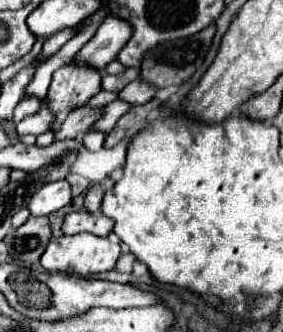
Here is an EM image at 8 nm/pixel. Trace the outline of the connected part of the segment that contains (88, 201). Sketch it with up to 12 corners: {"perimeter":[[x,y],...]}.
{"perimeter":[[106,177],[92,185],[84,199],[86,211],[100,213],[102,197],[114,187]]}

